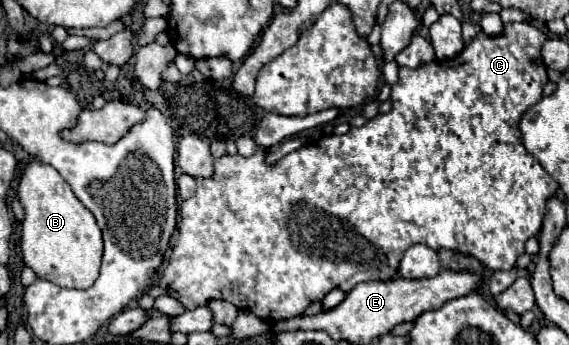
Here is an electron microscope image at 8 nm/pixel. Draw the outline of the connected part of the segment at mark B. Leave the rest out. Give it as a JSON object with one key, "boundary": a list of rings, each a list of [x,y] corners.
{"boundary":[[[30,162],[26,166],[20,178],[18,196],[26,210],[20,238],[20,250],[26,266],[30,266],[36,276],[56,286],[90,288],[98,278],[104,254],[102,232],[92,212],[82,206],[58,170],[42,162]]]}

